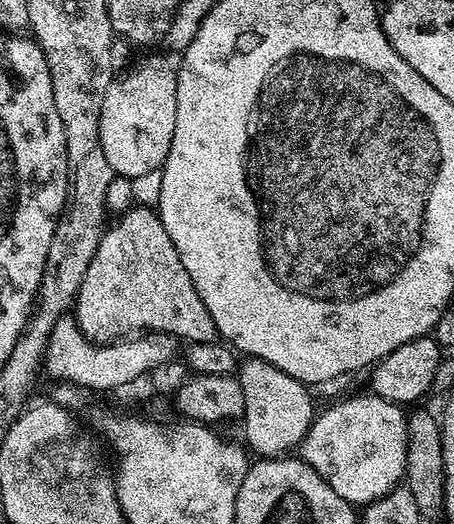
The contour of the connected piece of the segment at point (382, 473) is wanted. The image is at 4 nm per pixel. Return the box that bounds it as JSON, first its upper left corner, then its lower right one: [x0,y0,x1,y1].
[298,394,408,506]

